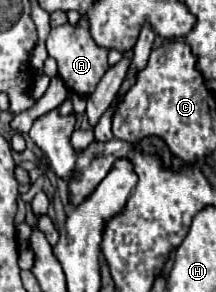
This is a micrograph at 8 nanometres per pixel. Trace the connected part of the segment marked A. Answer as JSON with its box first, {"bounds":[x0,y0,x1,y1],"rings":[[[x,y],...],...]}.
{"bounds":[47,20,109,96],"rings":[[[79,20],[77,26],[71,24],[63,24],[51,30],[49,38],[47,38],[47,52],[49,56],[53,56],[57,60],[59,66],[59,76],[65,82],[67,90],[73,94],[81,94],[81,96],[89,96],[95,86],[99,84],[99,80],[103,78],[103,74],[107,72],[109,64],[107,64],[107,48],[99,48],[93,40],[91,34],[87,32],[87,20]]]}

